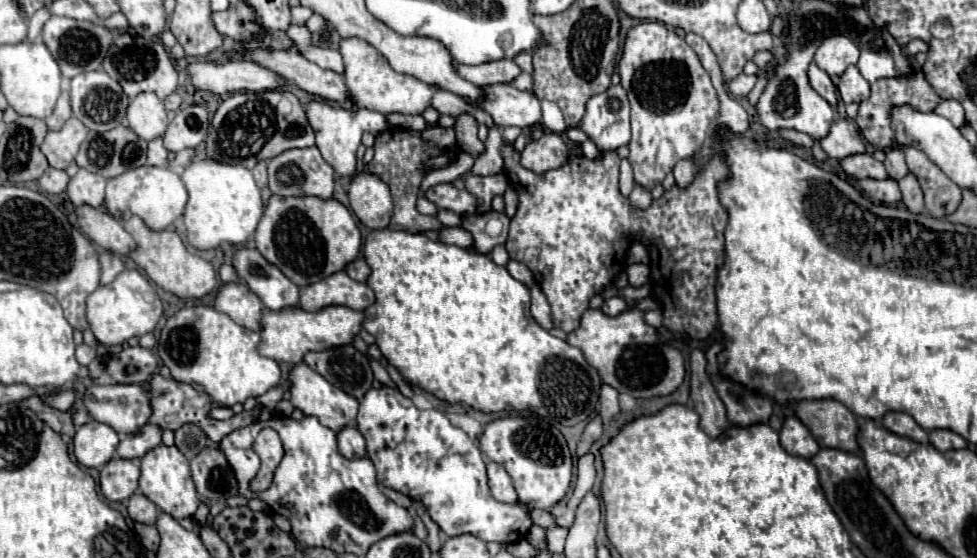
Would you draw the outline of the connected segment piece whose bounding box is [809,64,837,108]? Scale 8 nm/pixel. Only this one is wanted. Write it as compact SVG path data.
M815 64L809 66L809 82L813 86L813 90L823 96L833 108L837 108L837 90L835 90L835 84L831 82L831 78L819 70Z

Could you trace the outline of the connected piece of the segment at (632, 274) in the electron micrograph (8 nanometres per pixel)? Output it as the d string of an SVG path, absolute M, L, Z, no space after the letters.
M633 264L627 269L628 281L633 287L640 287L648 282L650 267L644 264Z

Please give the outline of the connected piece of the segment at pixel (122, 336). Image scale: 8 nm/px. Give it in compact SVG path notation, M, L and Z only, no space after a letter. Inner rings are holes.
M123 270L111 284L99 286L87 298L87 322L101 344L123 344L133 336L153 332L161 314L163 306L151 280L139 270Z

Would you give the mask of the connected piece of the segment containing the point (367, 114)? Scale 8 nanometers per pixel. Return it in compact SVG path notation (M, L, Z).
M311 100L305 112L307 112L309 124L315 130L317 148L321 150L323 158L335 168L339 176L349 176L349 178L355 174L355 152L357 152L357 146L361 144L361 134L374 131L374 135L377 136L389 128L385 114L377 114L373 110L351 110L351 108L339 108L319 100Z

